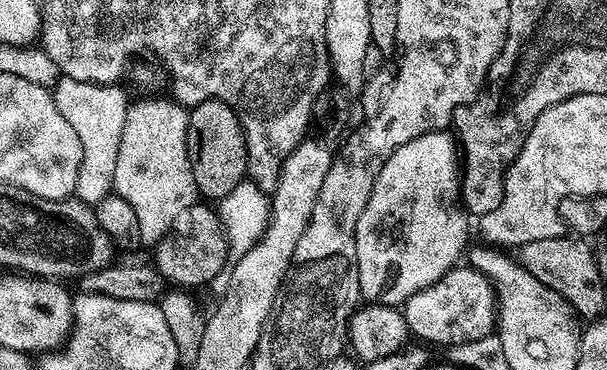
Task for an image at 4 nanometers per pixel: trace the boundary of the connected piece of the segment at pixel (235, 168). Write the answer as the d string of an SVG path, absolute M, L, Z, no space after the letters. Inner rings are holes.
M208 100L192 105L188 114L187 154L195 186L206 201L220 202L227 194L231 194L231 190L235 190L235 186L239 186L241 181L246 179L249 171L245 132L235 110L222 100Z

